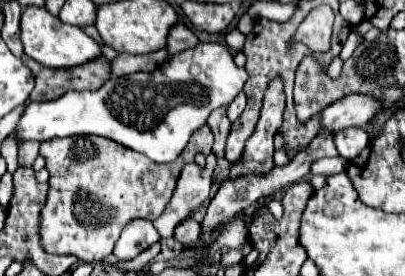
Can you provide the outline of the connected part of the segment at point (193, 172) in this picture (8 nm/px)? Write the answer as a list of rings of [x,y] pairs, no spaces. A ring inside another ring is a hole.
[[[209,154],[205,168],[199,168],[195,162],[183,168],[179,176],[179,184],[175,188],[175,196],[171,198],[167,212],[163,212],[163,216],[159,216],[159,220],[153,222],[161,238],[171,238],[175,226],[183,222],[195,208],[199,208],[209,198],[211,174],[215,164],[217,164],[215,156]]]

